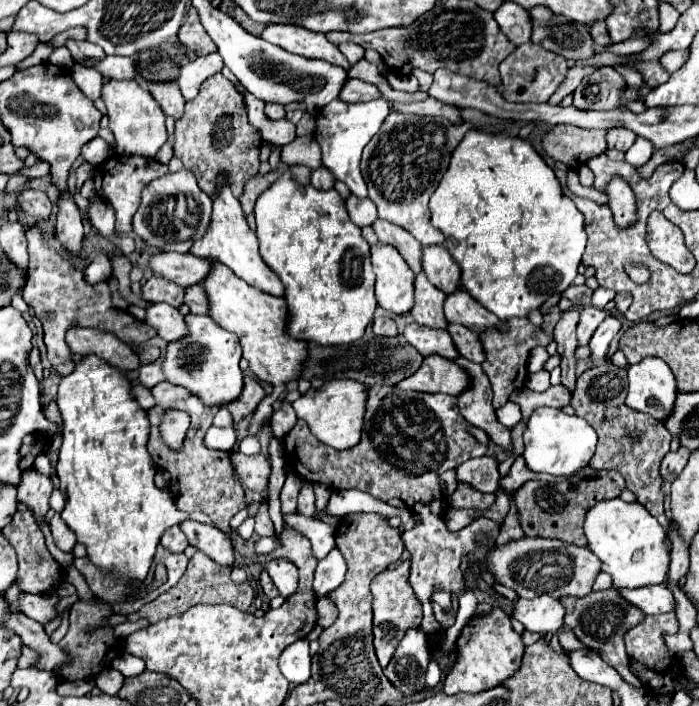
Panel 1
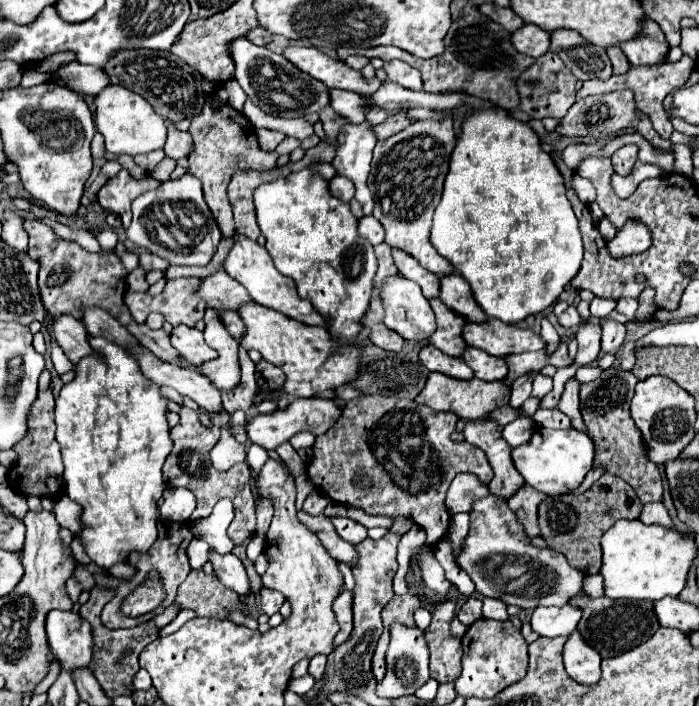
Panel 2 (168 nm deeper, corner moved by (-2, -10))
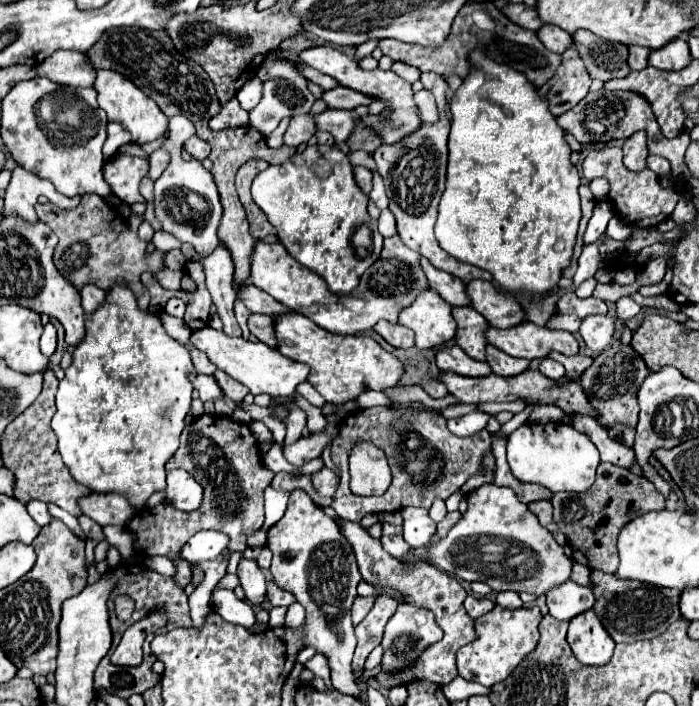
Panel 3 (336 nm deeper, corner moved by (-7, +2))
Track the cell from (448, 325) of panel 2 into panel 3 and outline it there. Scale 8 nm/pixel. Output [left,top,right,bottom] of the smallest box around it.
[453,306,489,360]

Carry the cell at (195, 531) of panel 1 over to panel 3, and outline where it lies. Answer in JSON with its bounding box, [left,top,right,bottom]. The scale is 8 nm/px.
[237,558,265,604]

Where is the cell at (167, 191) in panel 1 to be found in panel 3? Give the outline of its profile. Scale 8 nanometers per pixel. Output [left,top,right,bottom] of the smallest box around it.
[155,116,221,256]

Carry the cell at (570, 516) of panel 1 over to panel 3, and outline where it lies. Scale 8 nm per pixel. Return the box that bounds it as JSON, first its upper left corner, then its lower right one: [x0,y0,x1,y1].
[551,464,665,574]

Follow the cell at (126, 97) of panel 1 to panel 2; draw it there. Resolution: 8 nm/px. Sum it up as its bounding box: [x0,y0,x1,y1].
[94,84,168,156]

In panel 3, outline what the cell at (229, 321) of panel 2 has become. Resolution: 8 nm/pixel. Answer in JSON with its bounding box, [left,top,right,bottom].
[247,314,275,348]

